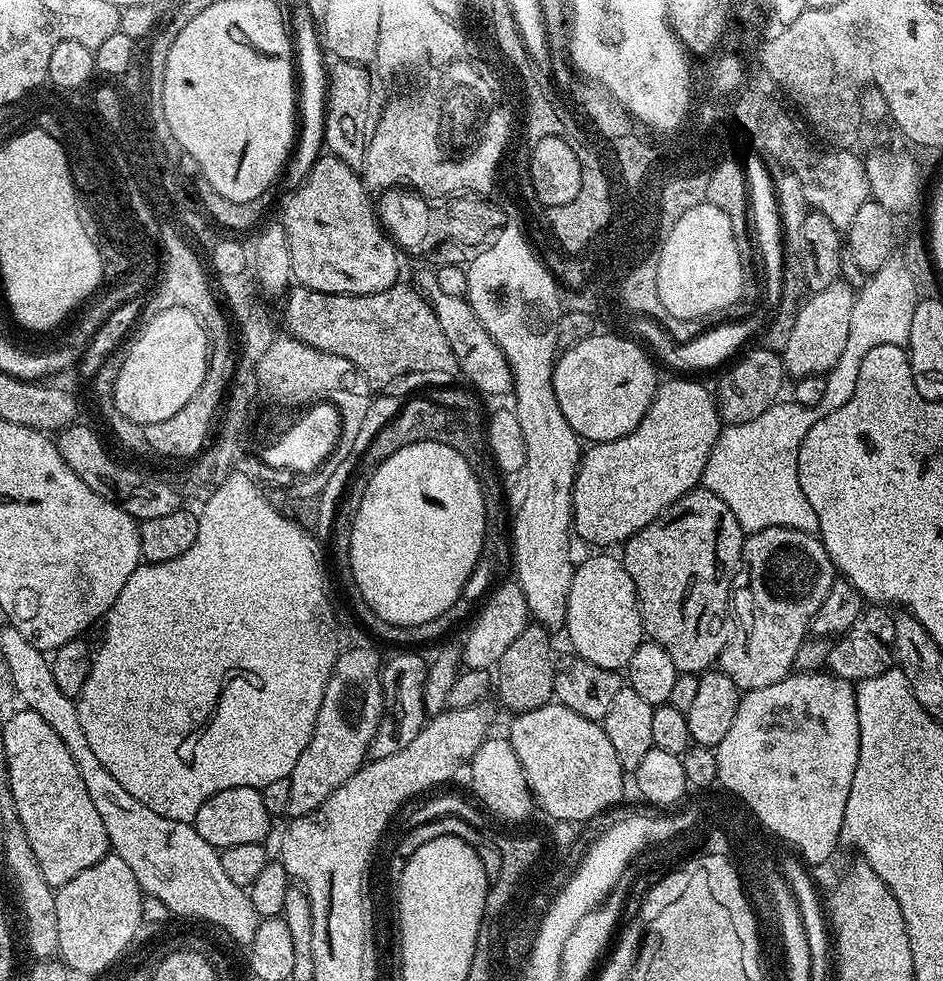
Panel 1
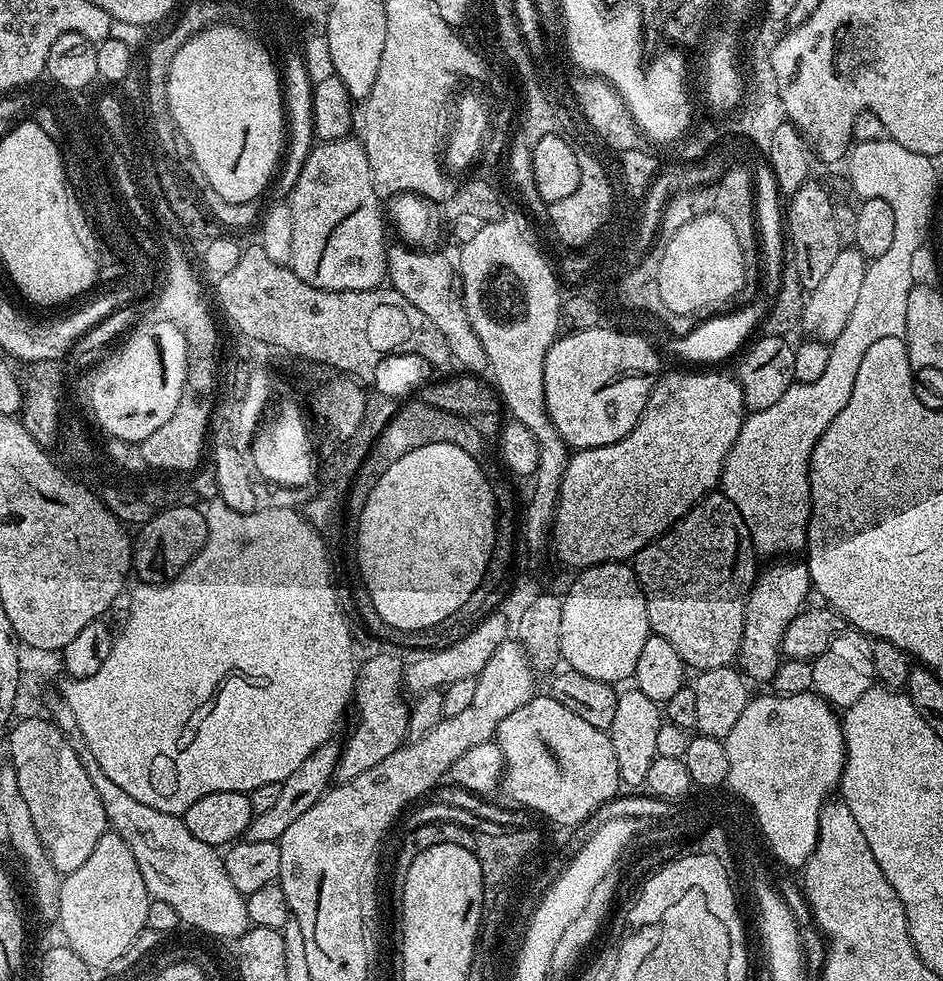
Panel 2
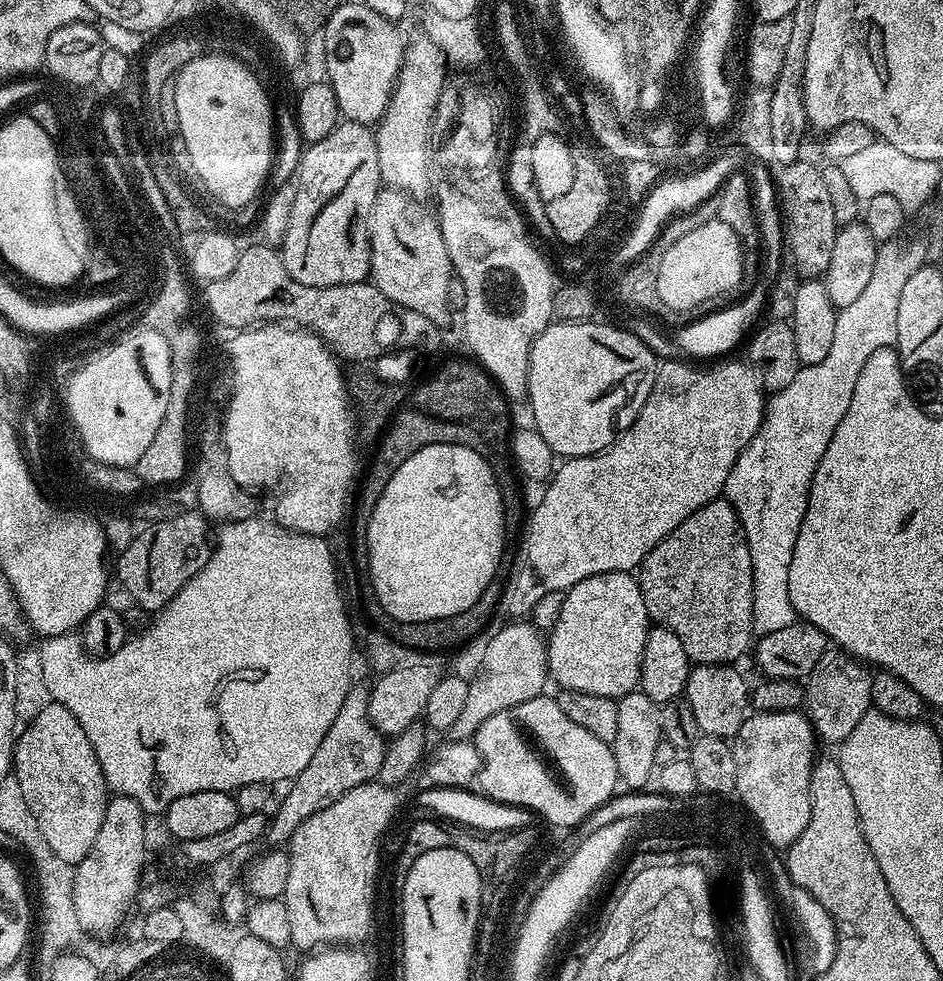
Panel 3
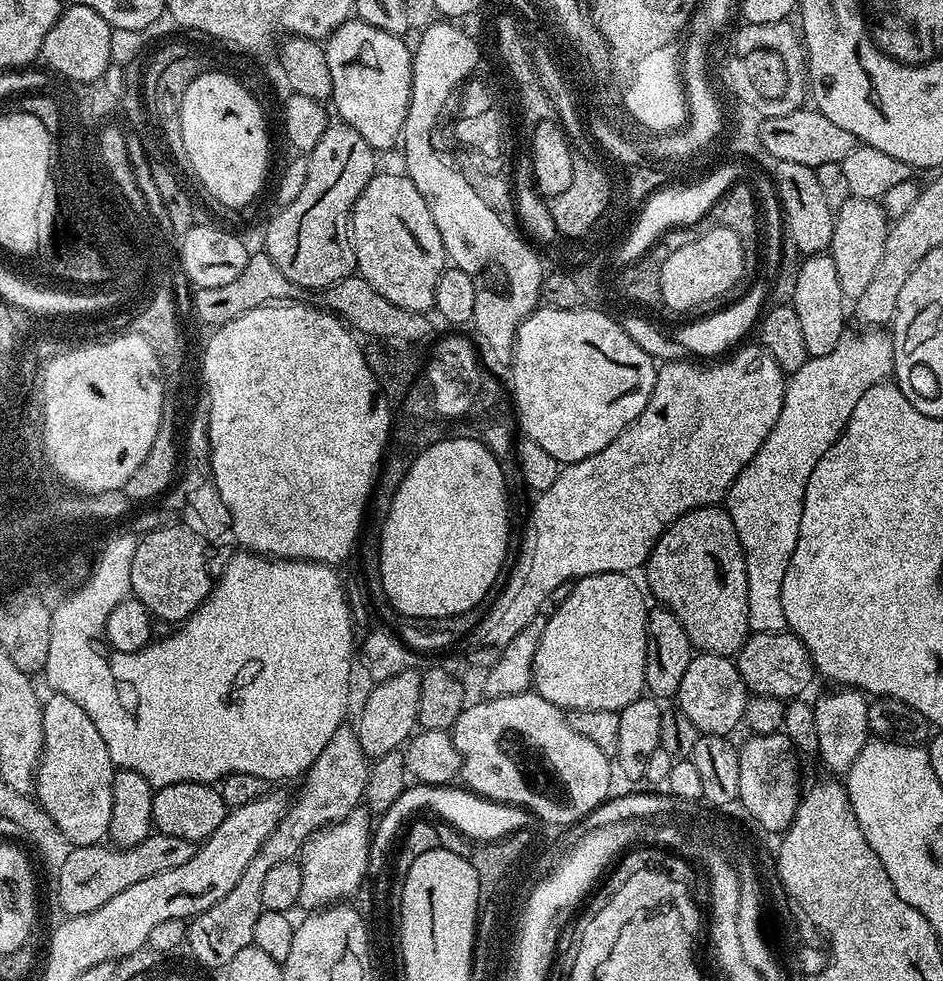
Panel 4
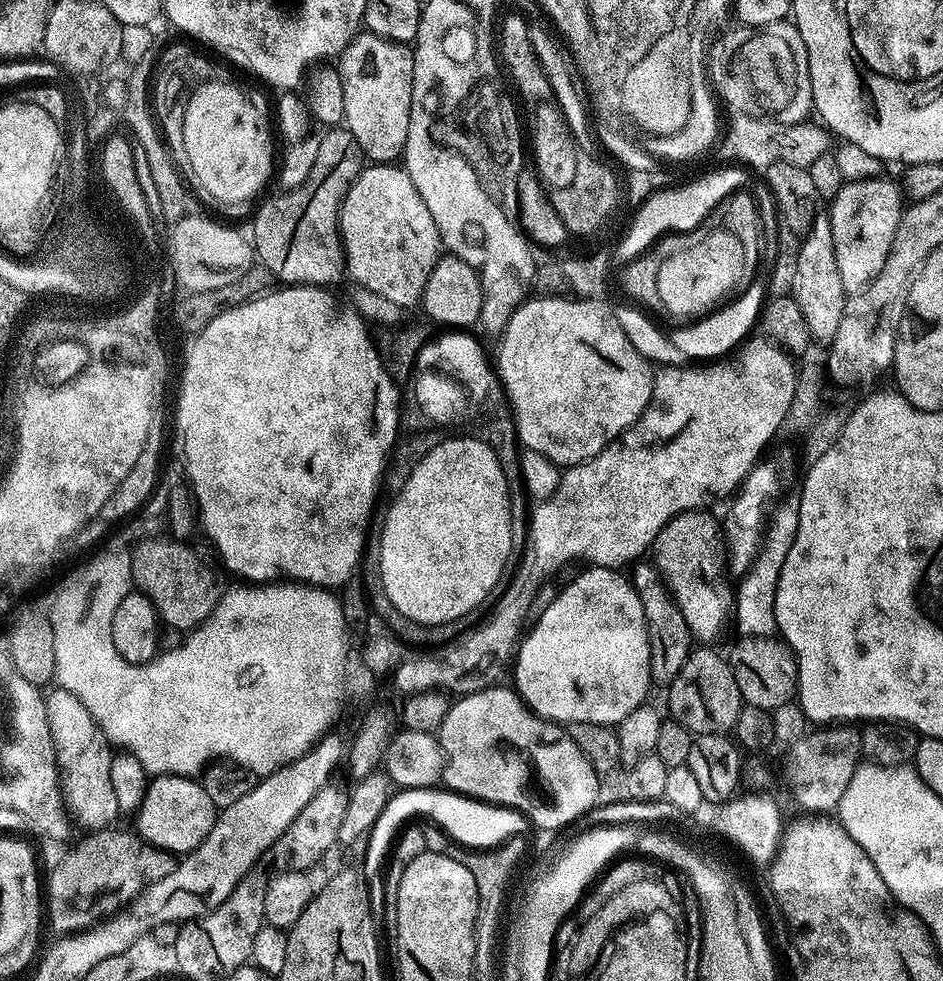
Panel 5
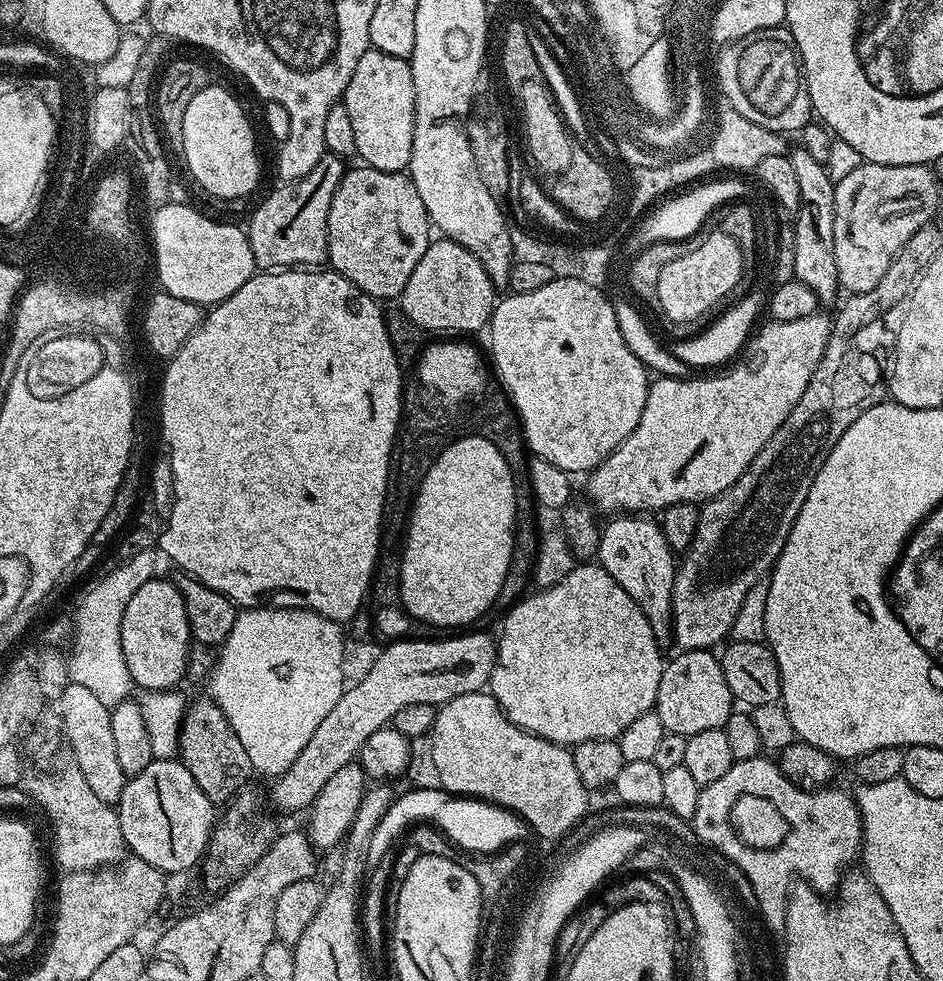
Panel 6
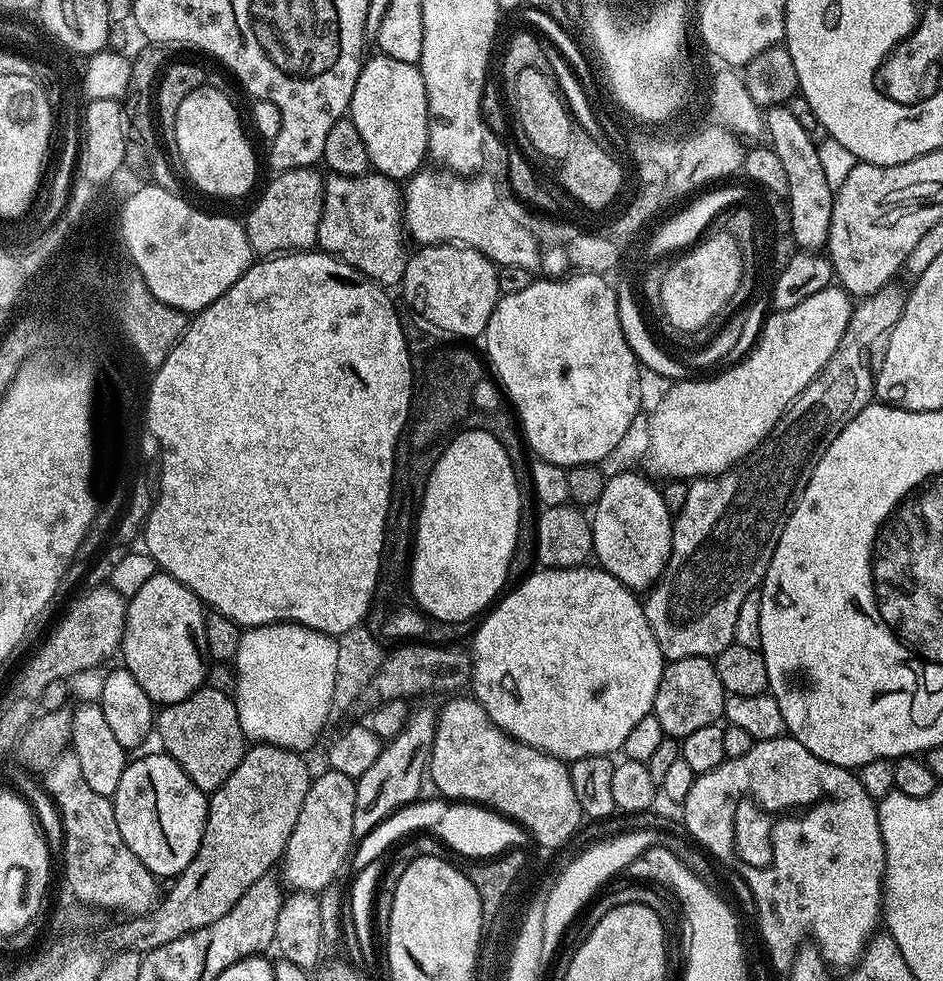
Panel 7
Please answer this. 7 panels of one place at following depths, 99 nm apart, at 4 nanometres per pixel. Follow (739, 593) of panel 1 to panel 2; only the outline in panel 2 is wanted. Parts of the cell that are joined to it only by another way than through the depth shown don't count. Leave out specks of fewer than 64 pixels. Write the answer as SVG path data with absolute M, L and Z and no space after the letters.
M780 558L769 564L772 565L764 573L761 571L757 575L756 582L752 585L752 591L748 593L748 605L744 611L744 633L740 643L738 664L745 677L752 682L755 682L755 680L770 682L774 678L774 674L778 670L782 659L782 645L786 630L790 626L792 619L798 613L804 611L809 603L808 592L811 593L813 591L812 579L808 573L807 563L800 561L799 564L796 558Z

